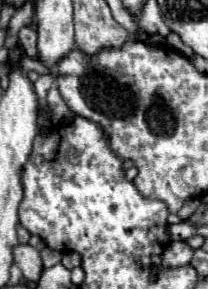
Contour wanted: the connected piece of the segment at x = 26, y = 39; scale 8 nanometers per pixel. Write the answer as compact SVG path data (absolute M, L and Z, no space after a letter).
M22 27L20 33L18 33L18 39L20 39L22 47L24 47L26 57L40 61L40 57L38 57L38 49L36 49L36 37L38 37L38 35L36 35L36 31L34 31L32 27Z

